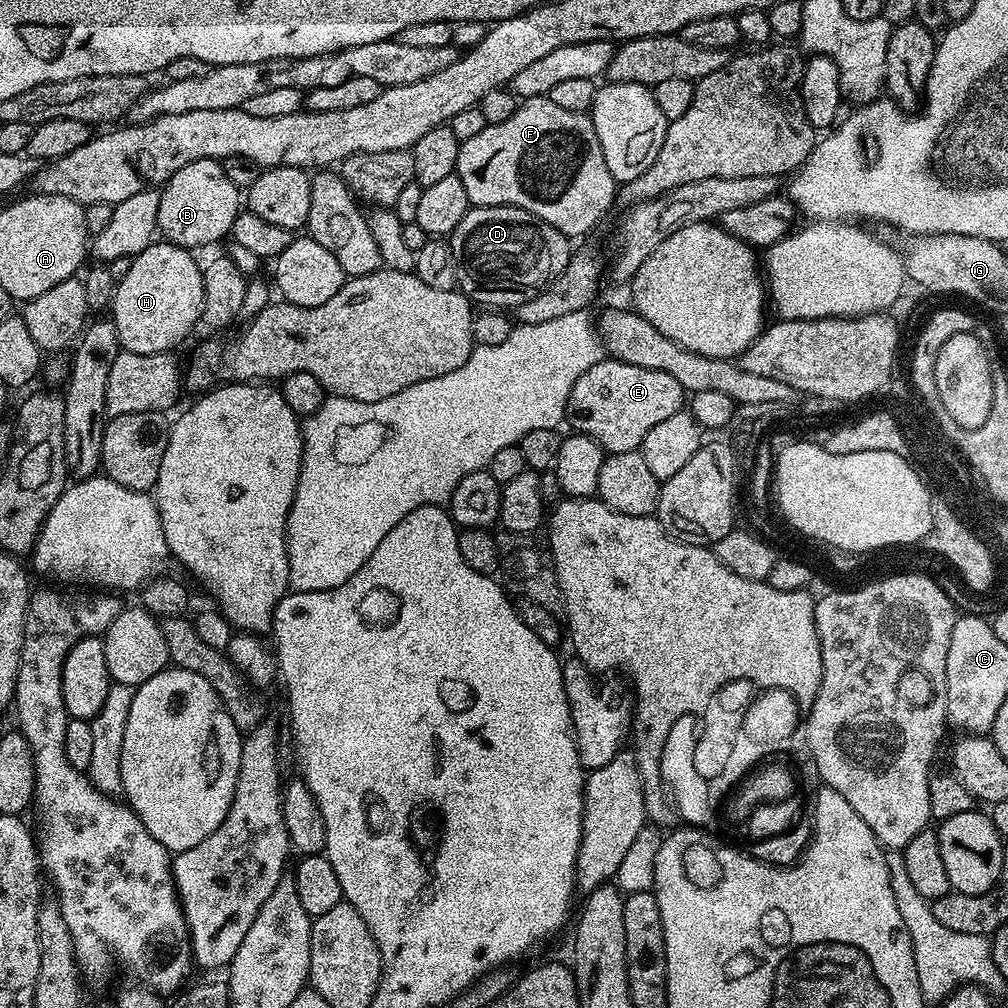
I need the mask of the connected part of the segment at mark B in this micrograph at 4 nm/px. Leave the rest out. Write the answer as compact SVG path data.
M199 160L190 162L190 166L182 166L159 189L158 232L167 243L176 244L180 248L197 250L207 244L216 244L223 236L227 237L234 226L234 218L242 210L242 189L234 186L230 178L226 178L223 163L218 160Z

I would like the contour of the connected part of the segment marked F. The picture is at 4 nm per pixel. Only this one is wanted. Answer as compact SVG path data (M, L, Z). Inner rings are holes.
M545 96L525 99L506 122L487 124L458 150L455 174L462 180L472 206L514 206L534 214L569 238L584 236L608 211L618 196L618 185L602 158L602 146L587 112L562 110Z

